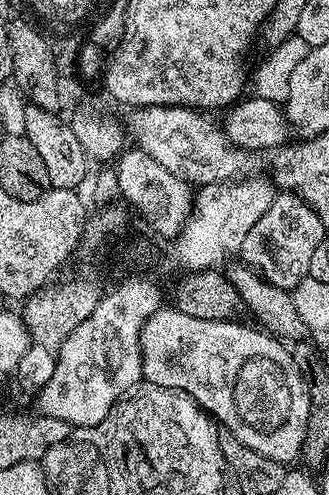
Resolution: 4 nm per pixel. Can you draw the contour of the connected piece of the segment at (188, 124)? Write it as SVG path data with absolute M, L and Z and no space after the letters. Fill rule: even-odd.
M149 107L139 109L135 115L135 141L134 146L143 150L154 160L165 165L169 173L184 179L196 188L204 187L210 183L230 183L250 176L255 167L256 156L242 151L235 144L227 140L218 122L214 123L211 119L206 119L202 110L194 107Z

